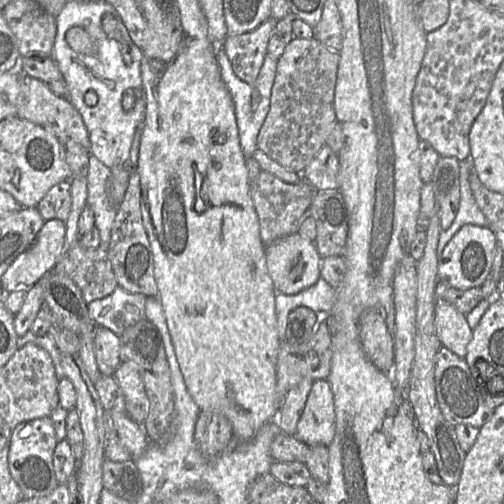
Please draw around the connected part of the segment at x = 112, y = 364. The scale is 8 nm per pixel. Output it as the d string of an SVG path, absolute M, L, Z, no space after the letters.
M96 326L94 352L98 369L102 375L112 376L122 362L120 356L120 336L111 330Z

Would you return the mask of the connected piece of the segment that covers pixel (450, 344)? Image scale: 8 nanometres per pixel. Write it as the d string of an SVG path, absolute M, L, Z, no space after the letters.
M435 300L434 325L441 345L464 358L473 337L466 315L444 300Z

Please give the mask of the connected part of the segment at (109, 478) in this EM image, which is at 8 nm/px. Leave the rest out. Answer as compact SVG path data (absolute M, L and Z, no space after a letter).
M107 458L102 463L102 484L112 494L134 501L142 491L140 473L132 460L121 462Z

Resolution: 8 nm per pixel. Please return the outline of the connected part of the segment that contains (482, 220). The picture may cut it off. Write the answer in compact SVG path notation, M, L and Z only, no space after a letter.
M470 158L460 161L459 167L459 208L451 226L447 230L440 232L436 253L437 259L441 256L446 244L462 226L466 224L488 226L488 221L478 207L470 188L469 176L472 172L472 163Z

